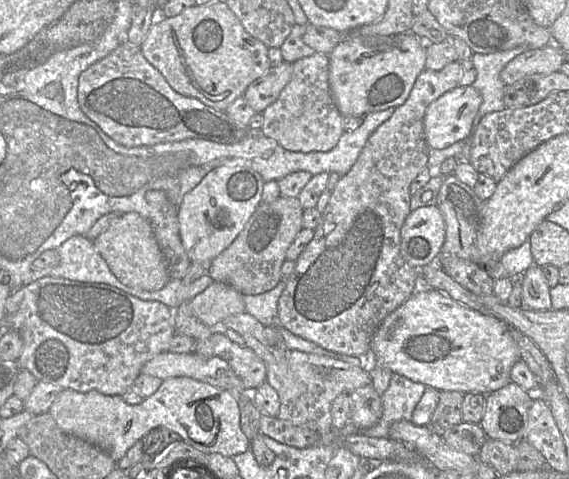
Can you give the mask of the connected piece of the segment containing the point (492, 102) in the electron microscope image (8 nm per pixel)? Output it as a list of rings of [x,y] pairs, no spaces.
[[[518,46],[513,49],[490,53],[473,53],[472,62],[476,69],[476,80],[471,84],[481,95],[482,103],[473,120],[470,137],[473,136],[481,119],[506,108],[504,104],[504,82],[500,78],[502,69],[527,48]]]

